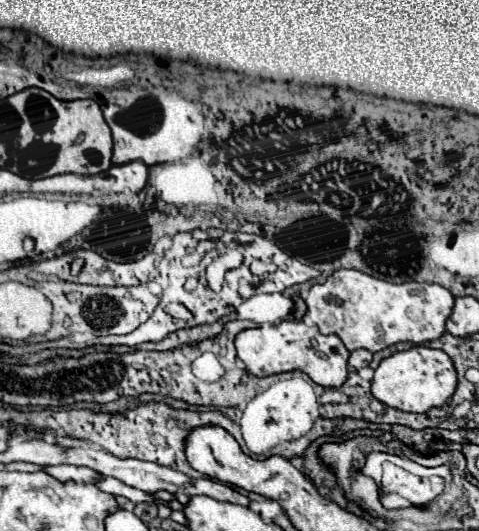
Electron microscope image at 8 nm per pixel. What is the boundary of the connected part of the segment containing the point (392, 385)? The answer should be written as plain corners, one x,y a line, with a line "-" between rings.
414,345
412,349
396,351
380,361
372,379
372,395
388,407
408,413
426,413
432,407
446,405
454,395
456,383
458,379
454,365
444,351
426,345

